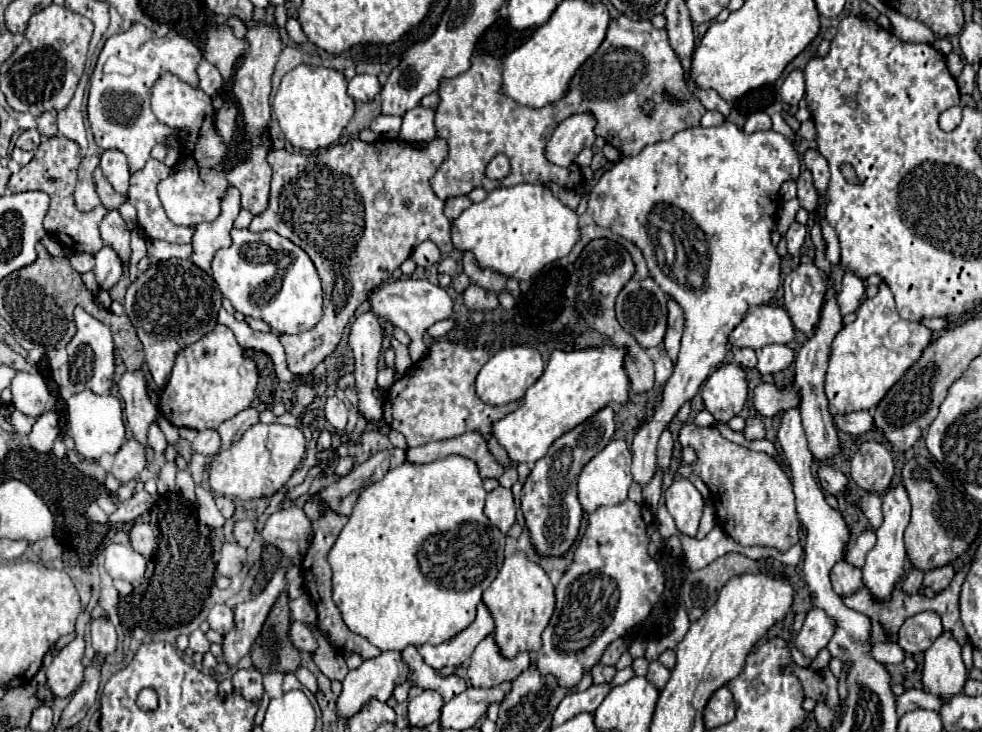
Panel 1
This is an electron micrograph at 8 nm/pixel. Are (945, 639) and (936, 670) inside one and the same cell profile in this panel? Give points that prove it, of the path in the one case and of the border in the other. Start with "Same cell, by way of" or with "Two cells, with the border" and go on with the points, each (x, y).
Same cell, by way of (941, 655)

